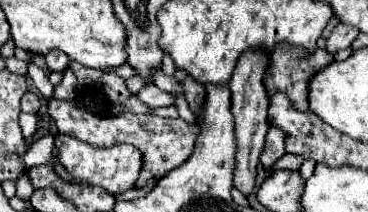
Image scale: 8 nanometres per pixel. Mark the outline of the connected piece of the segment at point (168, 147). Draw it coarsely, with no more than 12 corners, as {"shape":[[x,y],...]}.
{"shape":[[49,101],[59,133],[93,147],[141,151],[137,189],[183,165],[197,123],[93,115]]}

